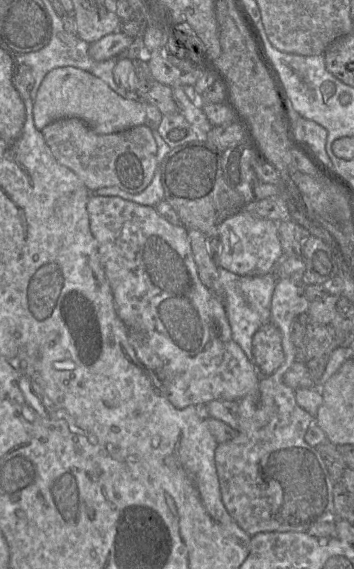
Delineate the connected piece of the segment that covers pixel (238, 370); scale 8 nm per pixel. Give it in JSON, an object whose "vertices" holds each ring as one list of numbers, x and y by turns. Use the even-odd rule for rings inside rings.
{"vertices":[[91,194,87,211,116,310,128,330,128,341,138,359,158,377,170,403,183,409,213,400,239,401,255,392,260,381,259,371,233,340,223,299,201,282,186,227,169,223,155,207,117,196]]}

